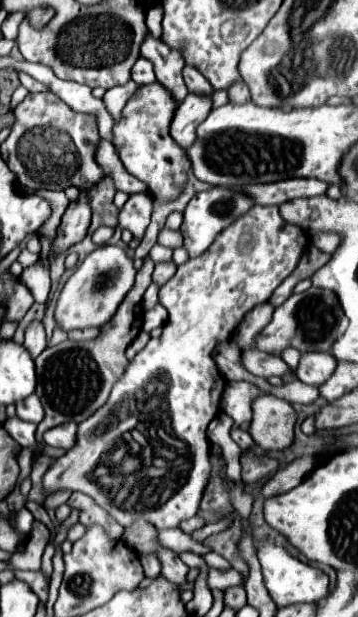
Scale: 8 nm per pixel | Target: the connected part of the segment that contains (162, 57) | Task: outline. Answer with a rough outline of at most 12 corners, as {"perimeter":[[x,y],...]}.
{"perimeter":[[151,33],[141,57],[153,63],[157,81],[177,103],[187,95],[185,61]]}

